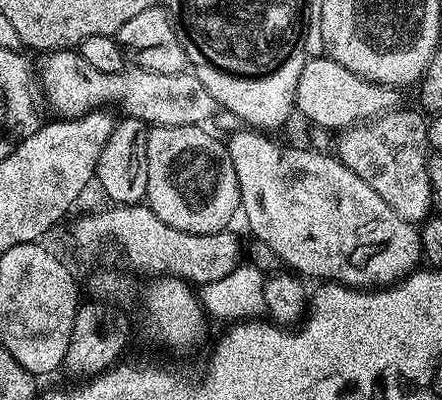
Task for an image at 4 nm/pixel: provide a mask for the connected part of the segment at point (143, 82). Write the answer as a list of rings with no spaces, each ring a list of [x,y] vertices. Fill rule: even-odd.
[[[78,49],[53,50],[42,55],[43,63],[37,66],[37,82],[41,87],[41,94],[47,97],[51,105],[52,115],[59,118],[79,118],[91,110],[111,108],[116,102],[129,118],[140,118],[152,126],[203,126],[210,123],[217,113],[217,103],[213,96],[209,96],[209,88],[201,84],[201,80],[194,72],[170,74],[169,72],[149,72],[138,68],[125,68],[116,74],[100,72],[79,55]]]

